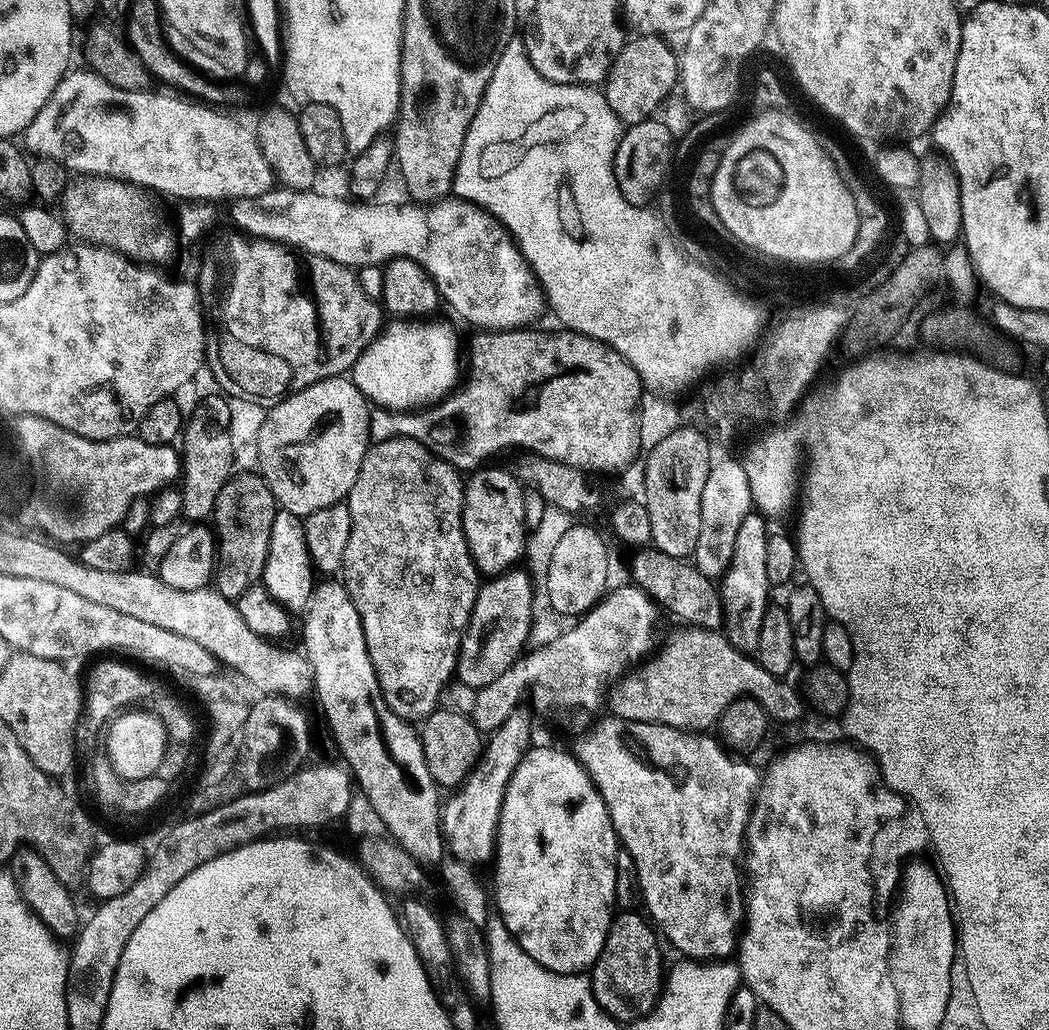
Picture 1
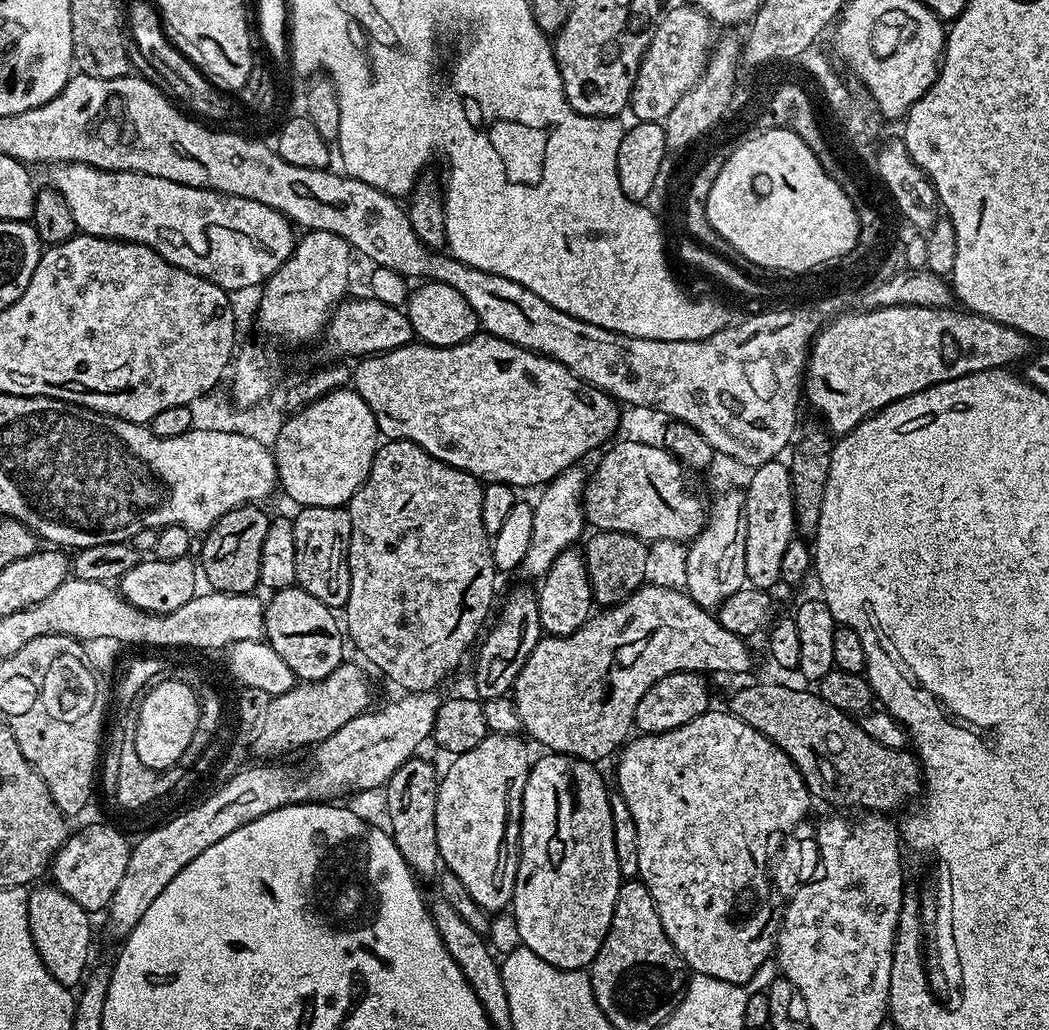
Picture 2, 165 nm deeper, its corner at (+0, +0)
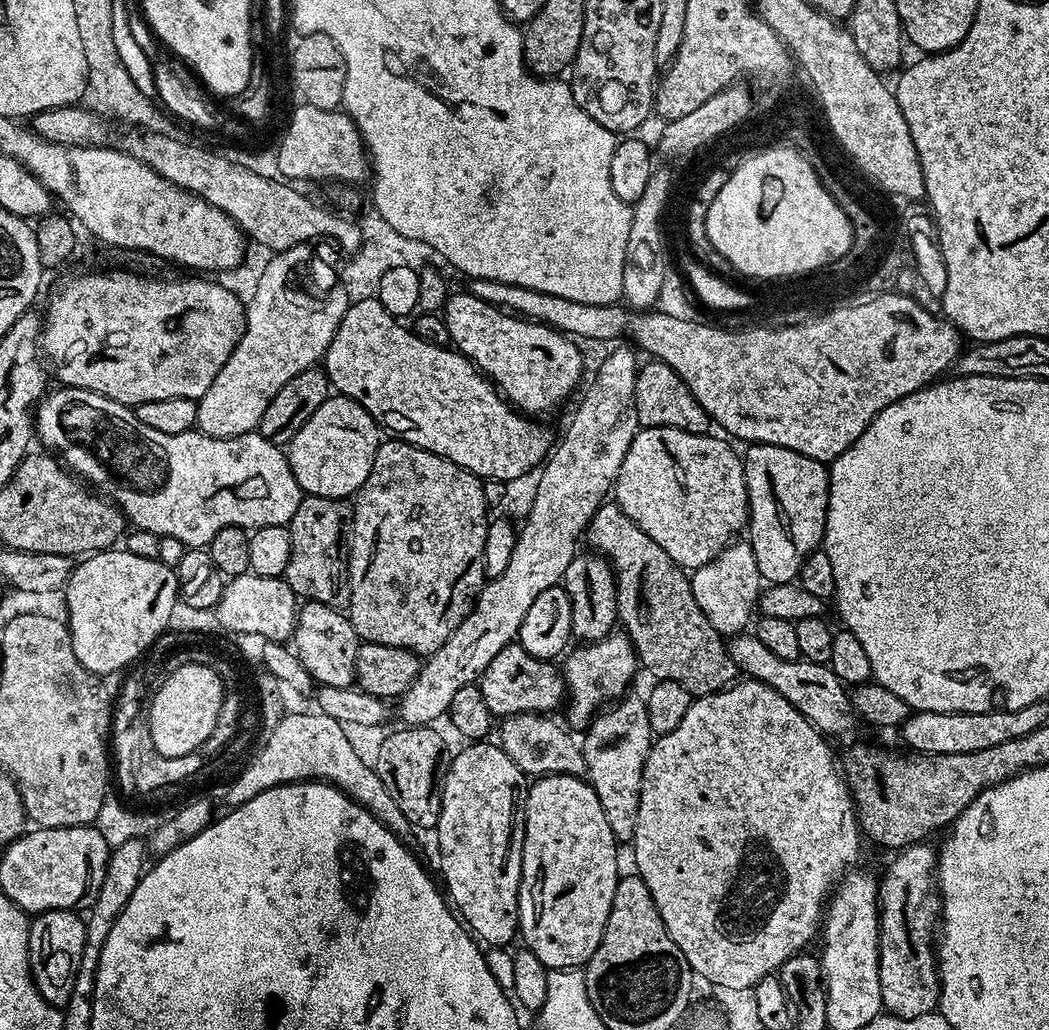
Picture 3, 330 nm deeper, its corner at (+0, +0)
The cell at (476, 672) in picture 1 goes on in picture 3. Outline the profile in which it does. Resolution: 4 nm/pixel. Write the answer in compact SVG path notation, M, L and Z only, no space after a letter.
M517 642L507 644L498 650L498 654L494 654L490 666L486 666L481 674L478 685L486 706L496 718L523 712L552 714L566 700L566 685L561 669L555 663L532 657Z

